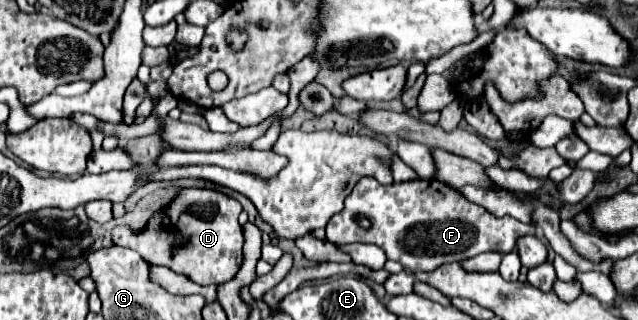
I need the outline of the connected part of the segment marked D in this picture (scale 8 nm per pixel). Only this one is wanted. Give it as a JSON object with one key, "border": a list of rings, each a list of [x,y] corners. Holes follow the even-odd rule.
{"border":[[[181,189],[163,211],[149,217],[145,227],[133,229],[131,225],[119,225],[113,229],[111,239],[113,245],[137,251],[151,265],[165,265],[199,285],[223,285],[237,275],[243,261],[243,229],[237,221],[241,211],[241,203],[219,191]],[[165,219],[181,233],[181,245],[175,245],[175,237],[165,229]]]}

